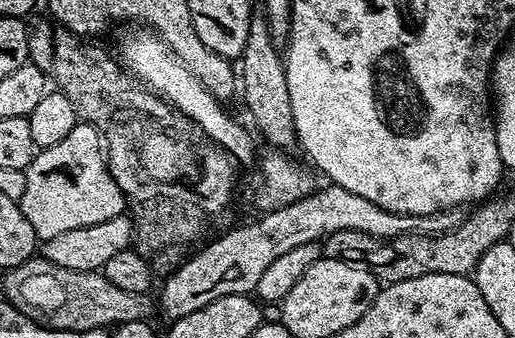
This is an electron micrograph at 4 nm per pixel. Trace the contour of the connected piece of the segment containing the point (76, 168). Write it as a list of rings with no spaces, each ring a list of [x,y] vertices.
[[[77,123],[74,131],[62,139],[62,143],[54,143],[54,147],[39,150],[36,158],[24,170],[26,191],[19,201],[22,215],[26,215],[30,227],[34,227],[37,238],[41,242],[54,239],[54,235],[63,235],[66,231],[74,231],[78,227],[90,227],[98,223],[106,223],[106,219],[114,219],[125,212],[126,202],[118,183],[108,170],[106,150],[102,144],[100,133],[93,125]]]

